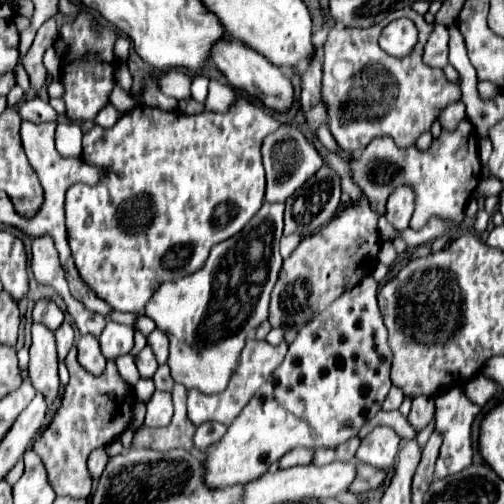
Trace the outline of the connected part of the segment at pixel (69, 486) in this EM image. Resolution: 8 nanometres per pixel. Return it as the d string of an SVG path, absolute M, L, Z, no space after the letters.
M76 348L66 356L70 382L64 386L62 404L56 410L48 428L34 440L34 452L42 458L48 472L50 486L58 496L88 498L92 492L92 480L86 470L86 458L92 450L114 442L130 426L134 418L134 394L122 376L118 376L116 364L108 362L102 376L90 376L78 364Z

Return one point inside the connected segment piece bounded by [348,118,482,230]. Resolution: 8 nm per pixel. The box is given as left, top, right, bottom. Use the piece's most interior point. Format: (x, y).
(443, 177)

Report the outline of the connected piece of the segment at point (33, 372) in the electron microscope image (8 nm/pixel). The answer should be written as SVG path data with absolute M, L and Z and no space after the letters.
M32 324L32 346L30 346L30 364L28 376L32 386L46 396L46 402L52 404L58 396L58 356L54 352L54 332L42 328L42 324Z

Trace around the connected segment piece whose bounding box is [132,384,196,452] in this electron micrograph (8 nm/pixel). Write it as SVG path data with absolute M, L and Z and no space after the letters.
M174 384L172 388L174 400L174 418L168 428L151 428L142 425L134 434L132 446L152 448L152 450L172 450L186 448L192 450L192 436L196 426L186 416L186 388L182 384Z

